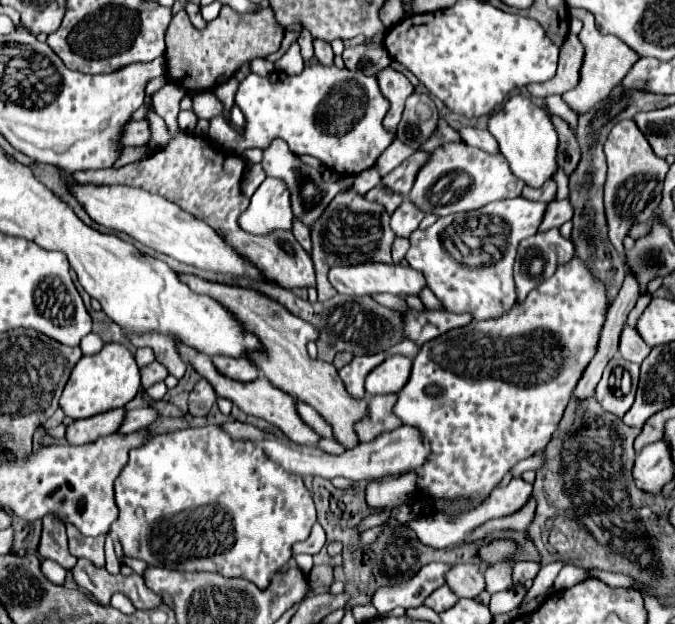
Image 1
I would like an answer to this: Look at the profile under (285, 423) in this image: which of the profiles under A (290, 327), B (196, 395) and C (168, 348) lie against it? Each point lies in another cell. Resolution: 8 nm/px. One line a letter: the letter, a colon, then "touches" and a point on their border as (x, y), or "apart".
A: touches (278, 387)
B: touches (211, 386)
C: touches (179, 352)

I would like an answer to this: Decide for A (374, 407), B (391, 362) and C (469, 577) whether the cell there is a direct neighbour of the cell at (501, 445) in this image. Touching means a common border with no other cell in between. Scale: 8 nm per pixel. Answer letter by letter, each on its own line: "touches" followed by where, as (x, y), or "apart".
A: touches (396, 413)
B: touches (408, 377)
C: apart

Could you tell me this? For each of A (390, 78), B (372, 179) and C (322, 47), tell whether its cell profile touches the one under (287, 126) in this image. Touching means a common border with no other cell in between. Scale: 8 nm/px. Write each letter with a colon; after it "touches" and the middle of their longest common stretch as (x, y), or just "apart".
A: touches (387, 110)
B: touches (364, 171)
C: touches (325, 65)

